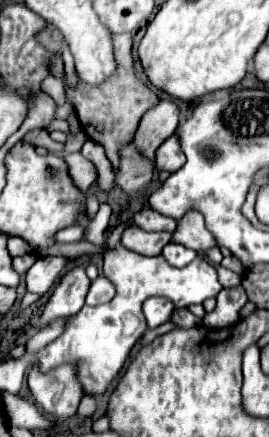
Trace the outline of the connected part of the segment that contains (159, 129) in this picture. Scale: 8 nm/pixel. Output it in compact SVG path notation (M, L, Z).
M160 100L154 108L150 108L134 134L134 140L140 144L144 156L154 156L158 146L176 132L178 118L180 108L174 100Z

